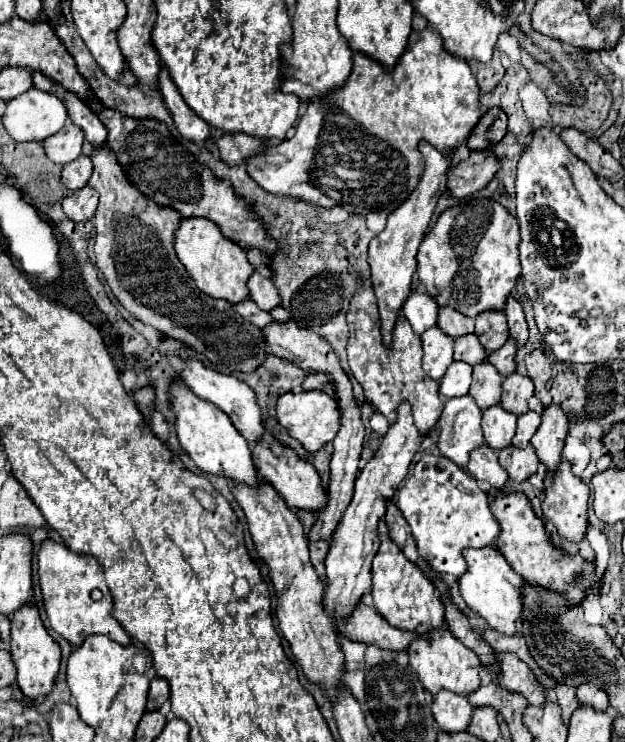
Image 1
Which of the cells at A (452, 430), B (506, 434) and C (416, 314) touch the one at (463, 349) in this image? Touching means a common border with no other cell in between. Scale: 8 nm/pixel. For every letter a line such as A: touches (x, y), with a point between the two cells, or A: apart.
A: apart
B: apart
C: apart

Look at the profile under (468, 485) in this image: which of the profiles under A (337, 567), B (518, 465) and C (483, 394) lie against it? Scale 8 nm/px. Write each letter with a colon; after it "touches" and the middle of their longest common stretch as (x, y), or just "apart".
A: touches (398, 488)
B: apart
C: apart

